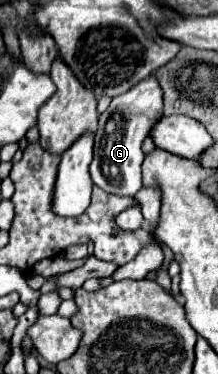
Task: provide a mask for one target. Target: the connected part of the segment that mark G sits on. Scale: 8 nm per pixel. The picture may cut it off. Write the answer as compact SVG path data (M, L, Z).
M149 75L147 79L131 87L127 93L111 99L107 111L99 115L99 127L95 133L91 179L97 187L127 197L133 197L141 189L141 163L143 163L141 143L161 117L163 117L163 89L155 75Z

